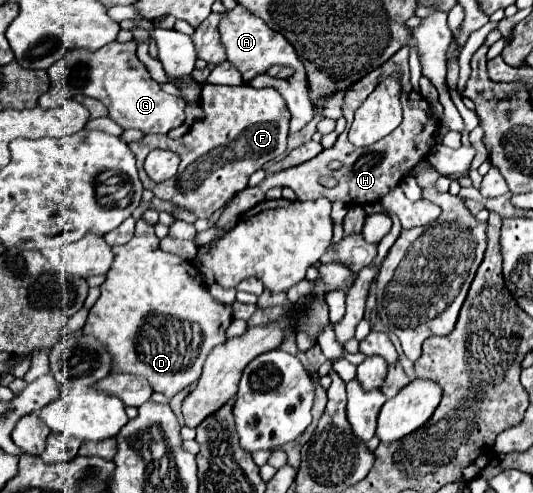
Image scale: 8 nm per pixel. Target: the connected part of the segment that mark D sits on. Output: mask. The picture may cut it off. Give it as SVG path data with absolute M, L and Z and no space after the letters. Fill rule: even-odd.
M140 218L136 222L134 238L124 246L112 248L114 264L106 282L100 286L100 298L90 308L84 334L94 334L100 342L110 346L110 354L114 354L114 372L144 376L154 392L162 392L172 398L200 378L210 350L226 340L226 330L232 322L232 306L226 306L210 296L198 266L178 258L176 254L162 252L158 242L154 226Z

